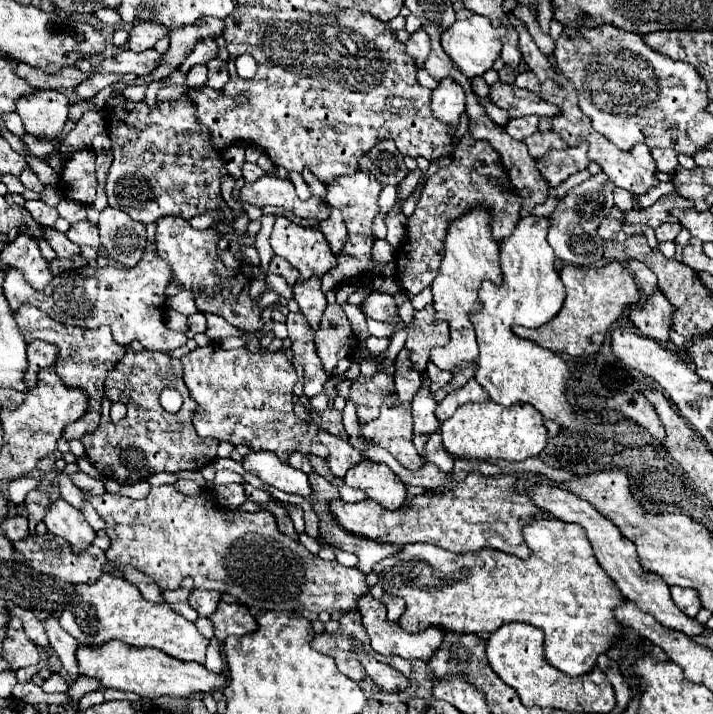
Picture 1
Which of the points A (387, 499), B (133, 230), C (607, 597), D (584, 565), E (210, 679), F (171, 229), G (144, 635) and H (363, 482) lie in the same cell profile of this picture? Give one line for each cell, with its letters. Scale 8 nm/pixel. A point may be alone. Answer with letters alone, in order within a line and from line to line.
A H
B
C D
E
F
G

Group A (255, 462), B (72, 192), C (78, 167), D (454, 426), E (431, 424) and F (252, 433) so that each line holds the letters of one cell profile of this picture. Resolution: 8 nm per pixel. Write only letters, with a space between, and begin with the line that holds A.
A
B C
D
E
F

